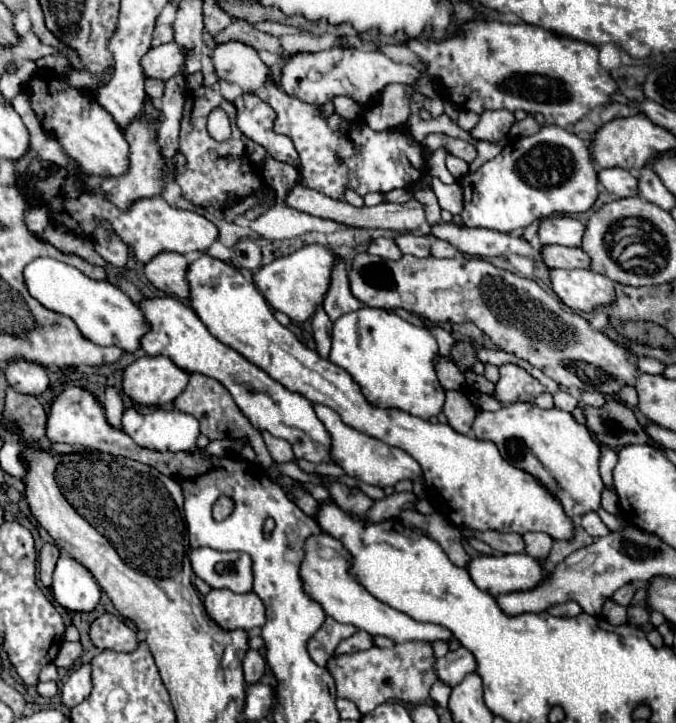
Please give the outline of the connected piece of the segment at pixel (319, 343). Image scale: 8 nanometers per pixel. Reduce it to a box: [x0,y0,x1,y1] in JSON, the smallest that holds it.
[311,306,333,358]

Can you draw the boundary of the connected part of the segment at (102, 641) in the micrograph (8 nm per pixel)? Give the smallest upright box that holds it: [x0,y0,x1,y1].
[89,614,137,652]

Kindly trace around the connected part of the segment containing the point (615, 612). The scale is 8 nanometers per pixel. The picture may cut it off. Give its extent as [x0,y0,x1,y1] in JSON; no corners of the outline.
[603,600,627,624]

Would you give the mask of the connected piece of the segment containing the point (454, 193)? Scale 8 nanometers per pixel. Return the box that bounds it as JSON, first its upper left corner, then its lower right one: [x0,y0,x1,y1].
[432,177,463,216]

